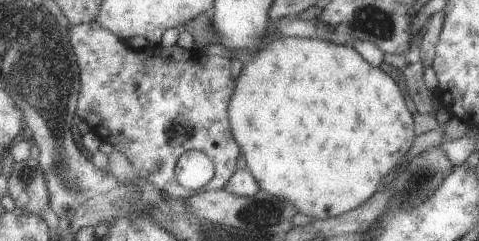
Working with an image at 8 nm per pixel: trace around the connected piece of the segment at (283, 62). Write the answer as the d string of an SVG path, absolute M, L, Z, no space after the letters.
M285 37L267 44L251 62L245 64L236 80L237 90L231 100L231 122L247 160L247 168L257 176L263 189L281 200L293 202L301 213L327 220L351 212L369 202L381 189L383 180L390 179L417 142L417 122L407 106L405 89L382 67L371 64L354 46L337 44L325 39Z

